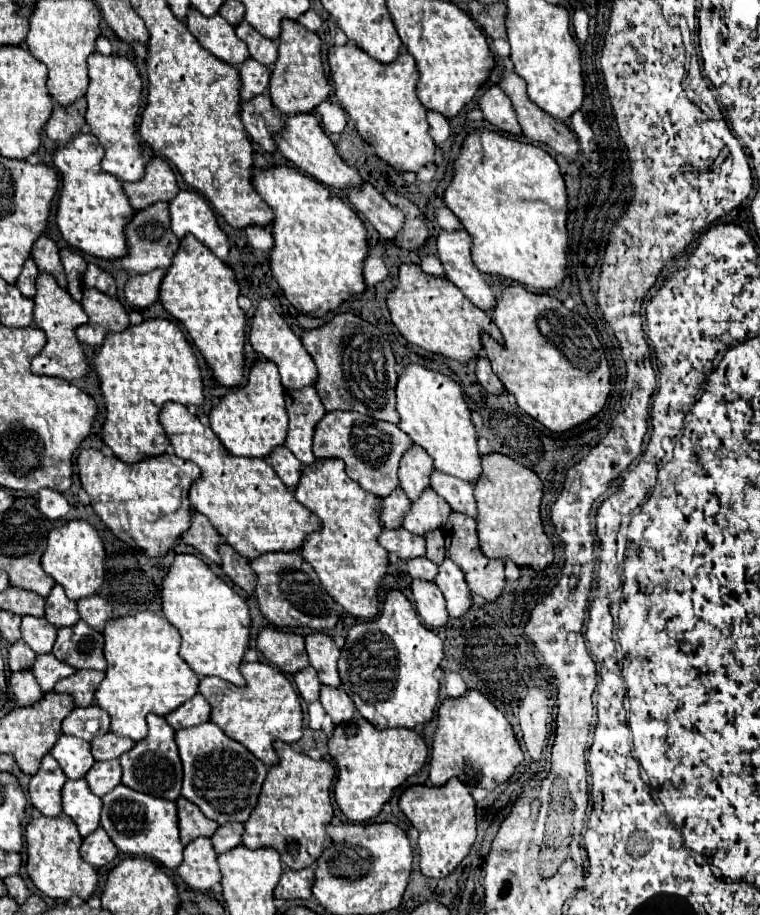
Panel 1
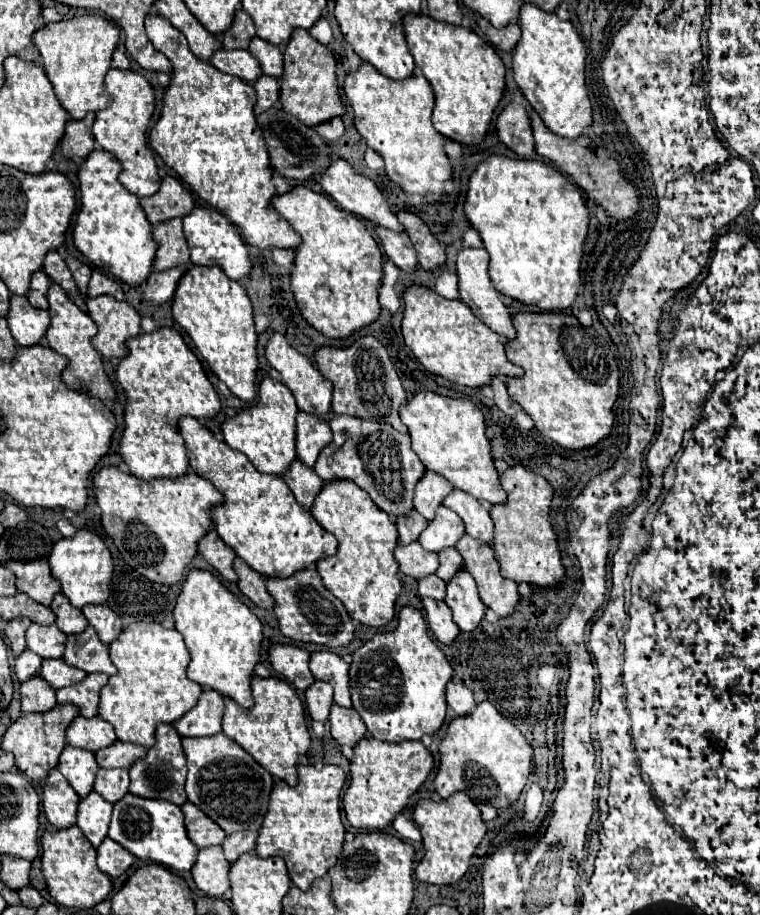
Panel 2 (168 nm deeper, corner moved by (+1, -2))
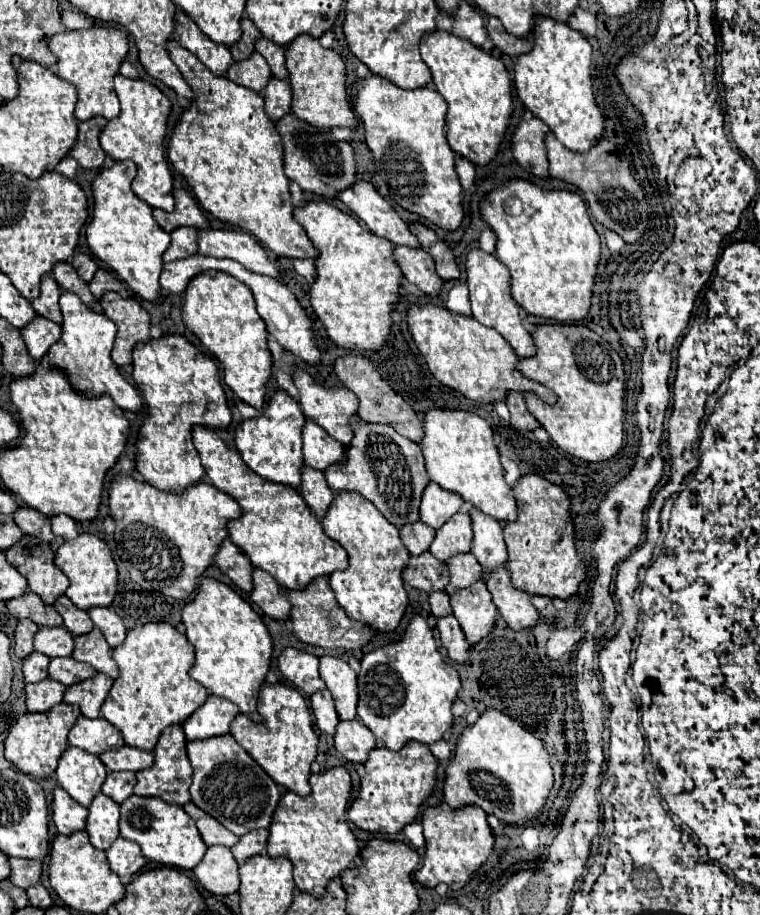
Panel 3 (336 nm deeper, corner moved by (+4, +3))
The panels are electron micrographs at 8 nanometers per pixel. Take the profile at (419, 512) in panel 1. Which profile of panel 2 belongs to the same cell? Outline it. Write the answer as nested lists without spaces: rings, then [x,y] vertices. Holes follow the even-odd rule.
[[[439,506],[433,522],[427,524],[417,542],[429,552],[439,552],[447,546],[455,546],[463,534],[465,534],[463,520],[453,510]]]

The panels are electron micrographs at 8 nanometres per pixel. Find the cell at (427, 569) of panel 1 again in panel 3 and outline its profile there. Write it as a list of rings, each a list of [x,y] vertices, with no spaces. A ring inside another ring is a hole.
[[[430,593],[428,599],[430,599],[430,607],[432,607],[434,617],[446,617],[452,613],[448,593]]]

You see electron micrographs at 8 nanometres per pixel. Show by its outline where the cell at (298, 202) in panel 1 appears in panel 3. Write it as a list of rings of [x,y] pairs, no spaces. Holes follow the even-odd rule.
[[[310,201],[306,207],[296,207],[294,219],[306,229],[308,239],[314,243],[314,247],[320,251],[320,257],[316,263],[316,281],[310,289],[310,303],[318,315],[318,319],[324,323],[330,339],[350,351],[366,351],[376,353],[382,349],[390,337],[392,331],[392,311],[400,303],[400,287],[402,287],[402,269],[398,267],[392,243],[388,239],[372,235],[368,229],[364,229],[358,219],[346,211],[340,211],[336,205],[326,201]]]

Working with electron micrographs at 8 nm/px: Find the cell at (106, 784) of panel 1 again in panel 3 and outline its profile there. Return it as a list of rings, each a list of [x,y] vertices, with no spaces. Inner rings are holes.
[[[108,773],[102,785],[102,793],[116,803],[124,803],[128,797],[134,795],[134,785],[136,785],[134,773]]]

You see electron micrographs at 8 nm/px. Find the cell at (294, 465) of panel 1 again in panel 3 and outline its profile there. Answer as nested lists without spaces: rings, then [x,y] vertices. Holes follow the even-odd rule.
[[[310,467],[302,469],[302,491],[300,493],[318,519],[326,515],[330,503],[334,501],[334,491],[326,485],[324,473],[310,469]]]

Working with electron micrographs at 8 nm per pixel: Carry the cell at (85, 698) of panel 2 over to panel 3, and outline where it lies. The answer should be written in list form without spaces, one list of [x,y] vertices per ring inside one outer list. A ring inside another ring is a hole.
[[[98,673],[92,679],[70,685],[66,689],[64,703],[78,705],[82,715],[86,715],[88,719],[98,719],[100,717],[100,707],[102,707],[104,699],[108,697],[110,687],[112,687],[112,679]]]

